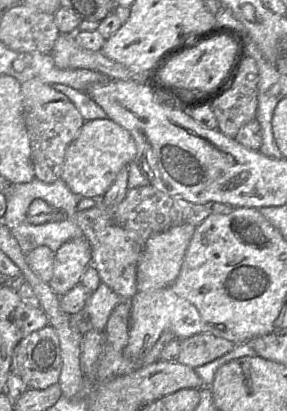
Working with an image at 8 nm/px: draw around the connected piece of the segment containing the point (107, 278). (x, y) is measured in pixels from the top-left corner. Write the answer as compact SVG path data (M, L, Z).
M148 184L128 189L125 198L116 206L106 207L99 200L98 205L87 210L76 211L75 221L88 239L92 248L92 265L99 273L101 282L108 285L124 300L130 300L137 292L137 265L148 238L155 233L165 231L174 226L191 224L198 226L211 214L227 214L233 208L227 204L207 202L195 204L182 198L174 198Z

